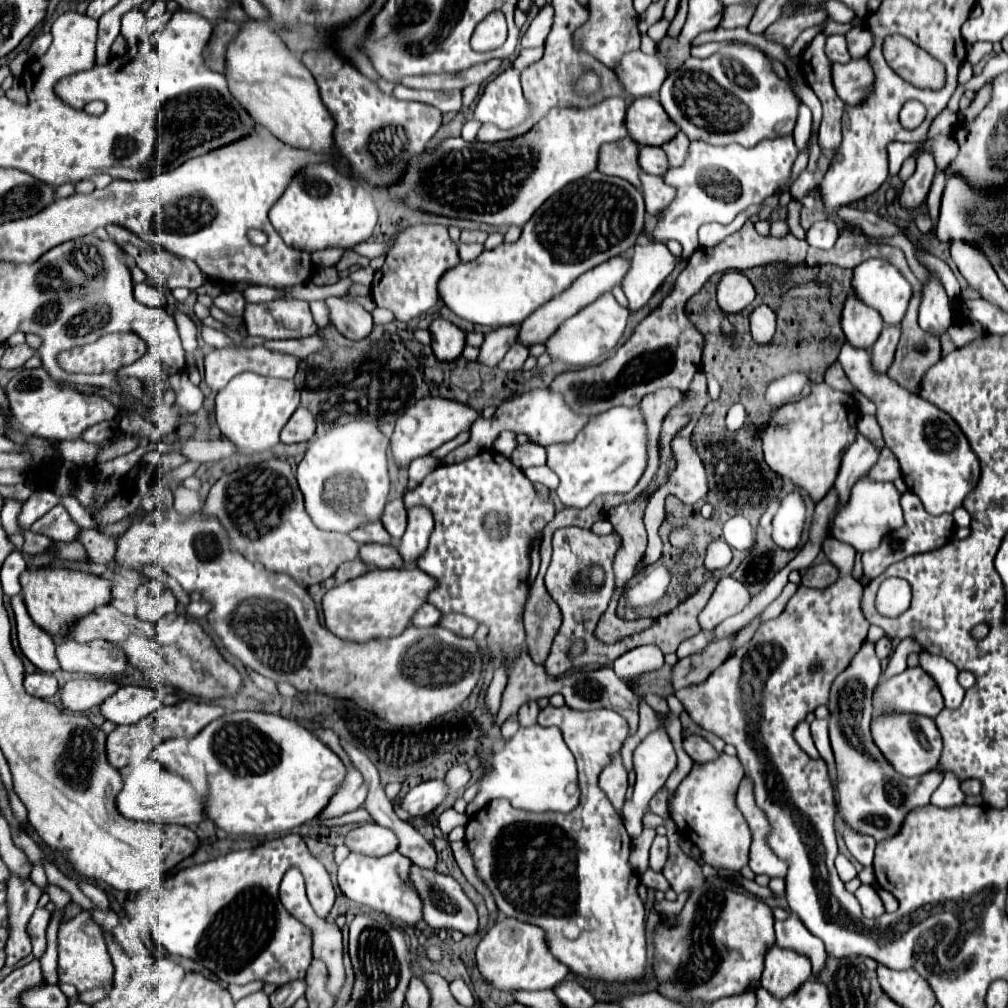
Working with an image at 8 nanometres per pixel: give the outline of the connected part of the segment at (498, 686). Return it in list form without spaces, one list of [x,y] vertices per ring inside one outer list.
[[[498,667],[494,671],[494,679],[492,683],[488,685],[486,693],[484,693],[484,705],[486,705],[486,711],[494,717],[500,709],[500,701],[502,701],[502,691],[506,687],[506,681],[508,681],[508,675],[506,675],[506,669],[504,667]]]

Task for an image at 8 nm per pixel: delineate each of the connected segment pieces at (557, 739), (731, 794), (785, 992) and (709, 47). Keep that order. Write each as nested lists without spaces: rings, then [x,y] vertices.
[[[532,725],[526,729],[518,729],[518,733],[504,743],[502,751],[492,757],[492,773],[482,779],[480,791],[474,801],[468,803],[466,813],[474,815],[492,799],[508,799],[512,807],[524,811],[562,811],[570,813],[580,803],[578,775],[574,755],[568,751],[562,733],[558,727],[540,727]]]
[[[724,753],[724,759],[696,763],[686,779],[682,779],[672,799],[672,821],[676,823],[680,837],[692,841],[700,849],[702,859],[714,869],[740,871],[748,863],[752,837],[744,815],[736,807],[736,789],[742,777],[744,769],[738,757]]]
[[[772,947],[766,955],[766,967],[760,977],[762,987],[776,999],[784,999],[800,989],[804,981],[812,975],[812,967],[804,955]]]
[[[702,43],[702,45],[694,45],[691,48],[691,56],[698,57],[698,59],[704,59],[704,57],[710,57],[714,51],[718,51],[720,43]]]

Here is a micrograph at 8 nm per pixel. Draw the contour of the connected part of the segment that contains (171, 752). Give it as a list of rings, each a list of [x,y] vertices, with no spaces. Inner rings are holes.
[[[170,739],[160,743],[152,755],[158,763],[162,763],[164,769],[178,773],[186,781],[192,783],[192,787],[204,797],[206,795],[206,771],[204,765],[194,763],[194,759],[186,751],[186,739]]]

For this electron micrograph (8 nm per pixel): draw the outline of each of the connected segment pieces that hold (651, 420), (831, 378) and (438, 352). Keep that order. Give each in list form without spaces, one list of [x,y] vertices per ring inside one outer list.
[[[660,389],[654,393],[648,393],[642,403],[640,411],[644,413],[644,423],[646,423],[646,439],[658,437],[662,419],[670,411],[672,405],[676,405],[682,399],[682,391],[676,389]]]
[[[832,363],[826,371],[826,379],[824,379],[832,389],[838,389],[838,391],[844,391],[844,393],[852,393],[854,387],[852,383],[848,381],[846,373],[842,371],[842,367],[838,363]]]
[[[442,317],[434,319],[428,329],[432,333],[432,351],[440,361],[456,359],[462,353],[466,345],[466,331]]]

